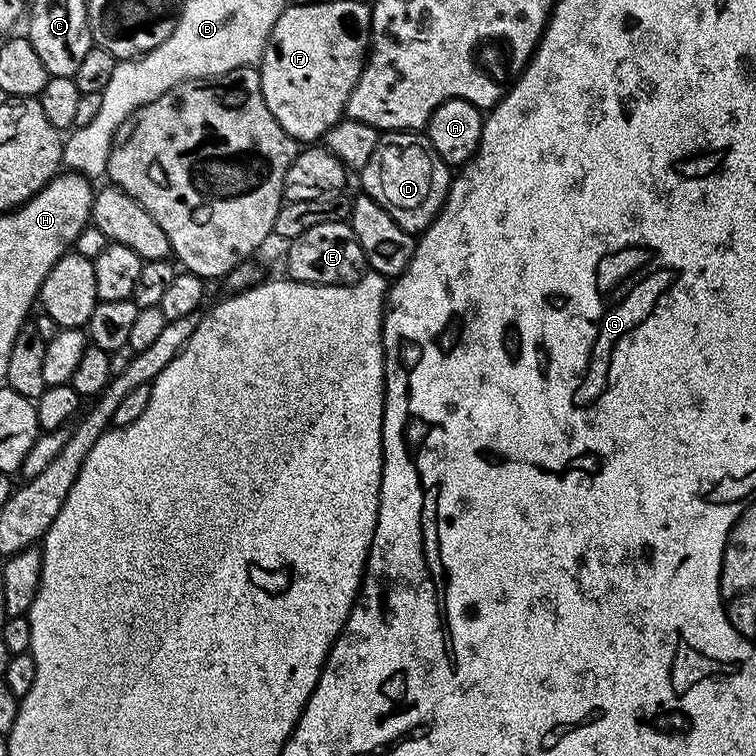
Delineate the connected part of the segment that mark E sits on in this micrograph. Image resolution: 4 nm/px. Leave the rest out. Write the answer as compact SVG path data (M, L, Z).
M322 222L319 226L310 226L310 230L298 234L298 238L287 241L288 257L284 260L287 279L296 280L299 284L357 284L369 271L366 254L362 254L362 246L358 246L358 238L354 234L351 223Z

